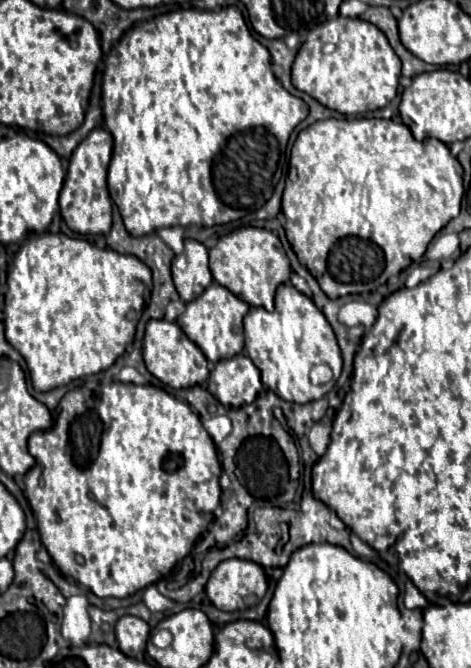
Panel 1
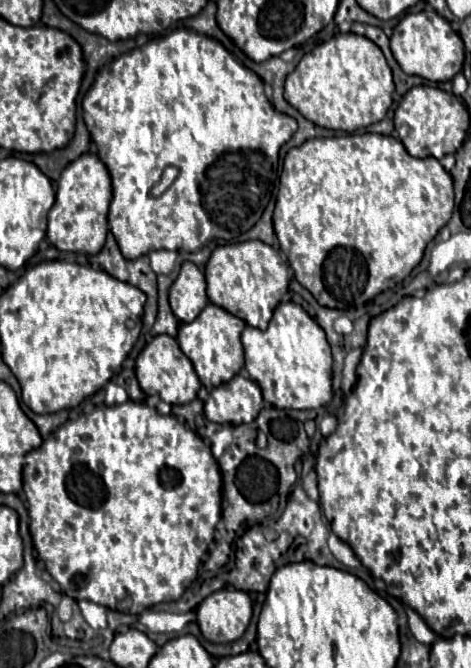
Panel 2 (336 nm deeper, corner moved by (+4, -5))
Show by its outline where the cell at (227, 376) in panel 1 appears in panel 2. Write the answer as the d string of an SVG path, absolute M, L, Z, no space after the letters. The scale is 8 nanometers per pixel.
M235 375L231 381L221 383L211 391L204 402L204 415L209 421L217 423L251 423L263 407L261 387L257 381Z

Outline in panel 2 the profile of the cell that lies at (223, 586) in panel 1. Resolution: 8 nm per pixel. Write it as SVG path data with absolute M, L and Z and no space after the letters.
M217 591L211 593L197 607L197 623L207 641L229 643L243 635L251 621L251 599L245 591Z

